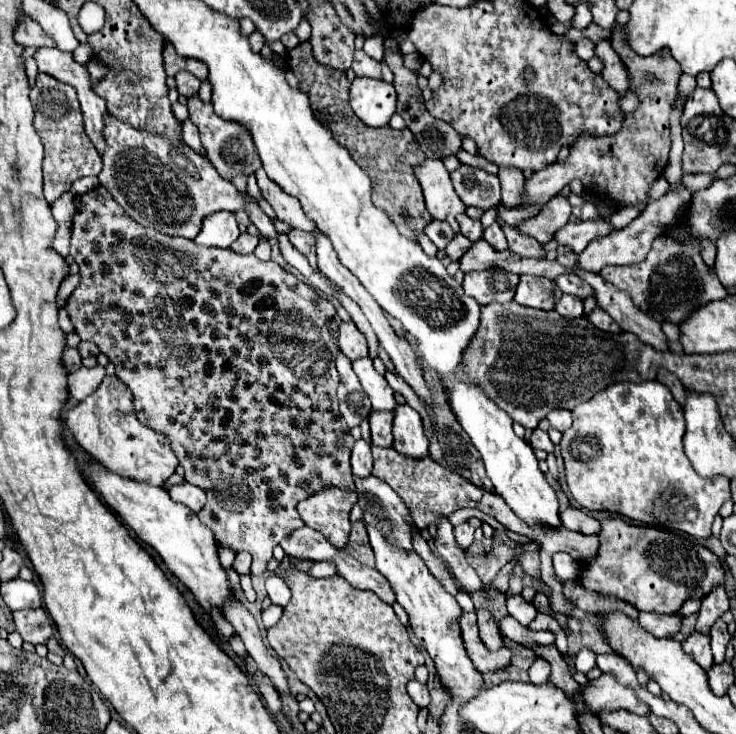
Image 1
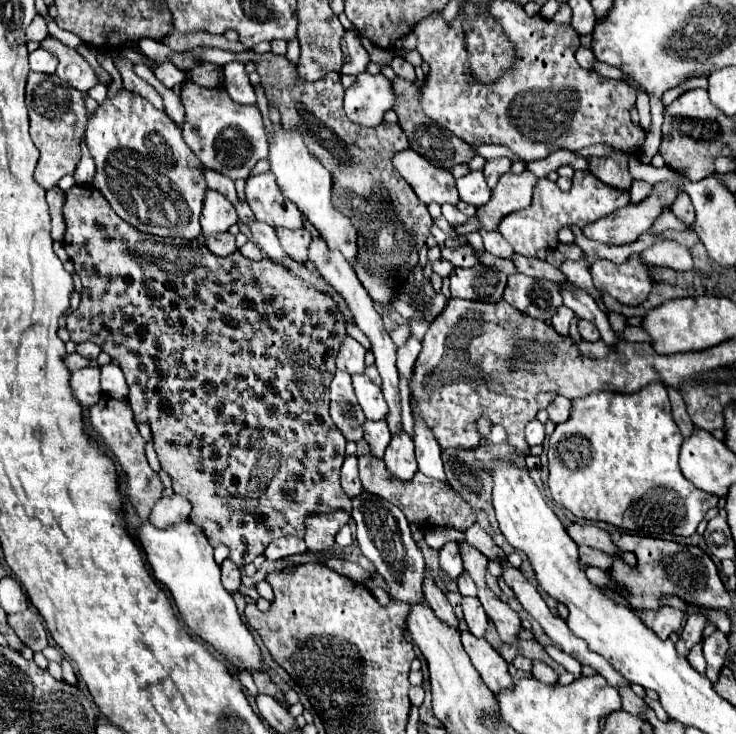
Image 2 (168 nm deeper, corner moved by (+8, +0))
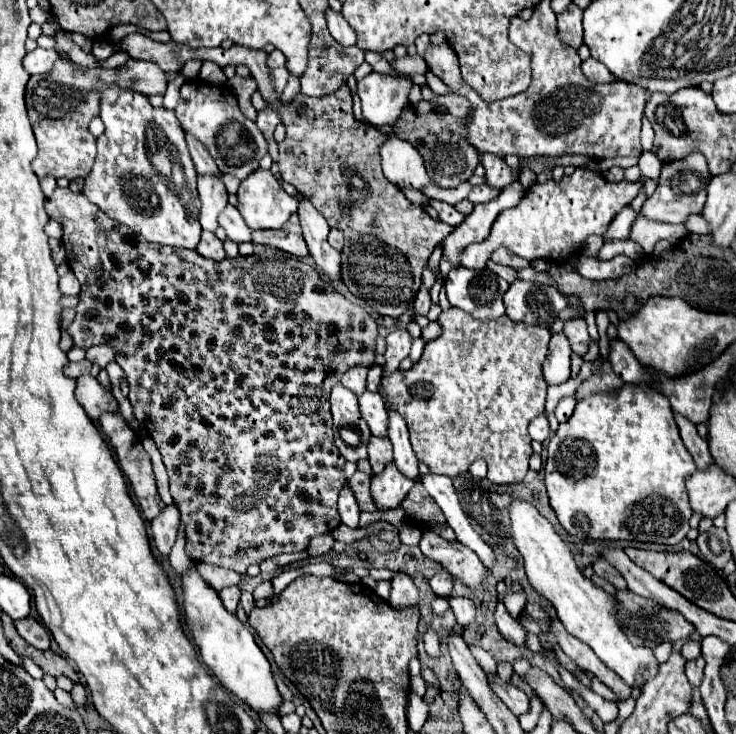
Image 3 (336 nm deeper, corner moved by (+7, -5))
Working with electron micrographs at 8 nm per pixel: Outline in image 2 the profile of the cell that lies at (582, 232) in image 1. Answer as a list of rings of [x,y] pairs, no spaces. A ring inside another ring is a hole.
[[[658,182],[658,184],[654,184],[654,190],[652,190],[652,194],[650,194],[646,200],[642,200],[642,202],[638,202],[638,204],[628,204],[628,206],[624,206],[624,208],[620,208],[620,210],[608,214],[608,216],[604,216],[604,218],[600,218],[600,220],[596,220],[596,222],[584,226],[582,232],[584,232],[586,238],[598,240],[598,242],[604,242],[604,244],[612,244],[612,242],[618,244],[618,246],[620,246],[620,244],[630,244],[630,242],[634,242],[644,230],[648,230],[648,228],[652,226],[652,222],[656,220],[656,216],[658,216],[664,208],[670,208],[670,206],[672,206],[672,202],[674,202],[674,198],[678,196],[678,192],[682,192],[682,188],[676,188],[676,186],[672,186],[670,182]]]

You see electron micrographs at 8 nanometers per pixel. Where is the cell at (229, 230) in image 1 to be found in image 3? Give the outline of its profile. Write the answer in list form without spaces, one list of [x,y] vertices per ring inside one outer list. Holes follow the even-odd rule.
[[[199,175],[197,189],[201,197],[201,227],[207,231],[215,231],[219,227],[217,215],[227,205],[227,189],[223,185],[223,179],[209,179],[209,175]]]

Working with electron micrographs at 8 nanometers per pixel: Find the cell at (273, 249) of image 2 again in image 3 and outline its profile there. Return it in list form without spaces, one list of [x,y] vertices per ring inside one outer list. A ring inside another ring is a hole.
[[[227,205],[225,211],[219,215],[219,225],[225,229],[225,233],[231,241],[235,241],[235,243],[251,241],[251,229],[245,225],[241,213],[233,205]]]

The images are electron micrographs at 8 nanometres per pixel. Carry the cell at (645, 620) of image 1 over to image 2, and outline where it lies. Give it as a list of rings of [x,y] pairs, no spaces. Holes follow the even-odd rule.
[[[660,606],[658,610],[642,610],[636,614],[660,638],[668,638],[672,632],[678,632],[682,626],[682,616],[684,616],[680,610],[670,608],[670,606]]]

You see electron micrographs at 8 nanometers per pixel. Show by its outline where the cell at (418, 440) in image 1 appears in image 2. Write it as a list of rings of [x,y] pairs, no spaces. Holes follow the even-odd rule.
[[[404,428],[400,430],[400,434],[392,436],[392,442],[388,444],[384,454],[384,462],[388,470],[400,480],[410,480],[418,470],[414,460],[414,442]]]

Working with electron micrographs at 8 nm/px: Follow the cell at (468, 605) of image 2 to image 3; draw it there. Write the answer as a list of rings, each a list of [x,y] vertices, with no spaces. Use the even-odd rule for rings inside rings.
[[[455,597],[451,599],[451,609],[459,625],[467,627],[475,619],[475,603],[469,597]]]

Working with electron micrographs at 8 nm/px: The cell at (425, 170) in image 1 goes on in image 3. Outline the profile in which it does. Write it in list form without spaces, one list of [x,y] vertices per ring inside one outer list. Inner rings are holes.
[[[389,135],[389,139],[381,145],[379,153],[383,159],[383,175],[393,185],[419,189],[431,183],[423,159],[411,143],[405,143],[403,139]]]

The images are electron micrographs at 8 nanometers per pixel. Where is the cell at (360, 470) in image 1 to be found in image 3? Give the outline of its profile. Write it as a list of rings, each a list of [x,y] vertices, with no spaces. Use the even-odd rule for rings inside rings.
[[[343,487],[341,493],[339,493],[339,503],[337,503],[337,511],[341,515],[341,523],[345,523],[347,527],[357,527],[357,521],[359,521],[359,507],[357,507],[357,501],[353,497],[353,493],[349,491],[349,487]]]

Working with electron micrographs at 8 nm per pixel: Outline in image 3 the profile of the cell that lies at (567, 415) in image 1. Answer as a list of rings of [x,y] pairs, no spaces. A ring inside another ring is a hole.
[[[577,395],[563,397],[563,399],[557,403],[557,409],[555,409],[555,417],[557,417],[557,421],[559,421],[559,423],[565,423],[565,421],[571,417],[575,405],[577,405]]]

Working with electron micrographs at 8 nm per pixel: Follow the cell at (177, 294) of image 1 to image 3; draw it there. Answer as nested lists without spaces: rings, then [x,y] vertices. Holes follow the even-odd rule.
[[[55,189],[45,201],[45,211],[51,219],[59,221],[63,227],[63,247],[67,253],[67,263],[75,277],[81,283],[79,303],[75,307],[75,321],[69,325],[69,335],[73,337],[75,347],[89,349],[93,345],[109,343],[117,351],[117,363],[123,367],[129,379],[129,401],[137,421],[145,421],[149,435],[153,437],[163,463],[171,479],[171,495],[185,523],[185,553],[189,559],[199,563],[211,563],[217,567],[233,569],[245,575],[249,565],[261,565],[269,557],[281,553],[305,551],[309,541],[317,535],[331,533],[339,523],[337,513],[337,495],[345,485],[343,465],[339,449],[333,443],[333,421],[329,411],[331,389],[339,383],[341,375],[357,365],[371,367],[375,359],[375,339],[377,339],[377,321],[365,313],[359,305],[347,301],[329,281],[325,281],[319,271],[303,259],[285,255],[277,249],[265,249],[249,257],[235,257],[223,261],[211,261],[201,257],[191,249],[163,247],[141,239],[135,231],[129,231],[123,223],[109,219],[97,205],[89,203],[85,195],[73,193],[71,189]]]

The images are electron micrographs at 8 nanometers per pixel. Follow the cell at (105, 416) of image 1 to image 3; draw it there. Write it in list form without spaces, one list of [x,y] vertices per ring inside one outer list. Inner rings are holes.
[[[105,413],[99,423],[101,423],[101,429],[103,429],[103,433],[107,435],[111,447],[115,449],[119,469],[123,471],[123,475],[125,475],[125,477],[129,479],[129,483],[131,483],[131,491],[133,491],[133,495],[135,495],[135,499],[137,499],[137,503],[139,503],[139,509],[141,509],[143,517],[145,517],[147,521],[151,521],[153,517],[157,517],[157,515],[165,509],[165,503],[161,501],[159,493],[157,493],[157,485],[155,485],[155,475],[153,475],[151,459],[149,459],[149,455],[145,453],[145,449],[143,449],[143,445],[141,445],[141,439],[127,427],[127,423],[123,421],[123,417],[121,417],[119,413],[117,413],[117,415]]]

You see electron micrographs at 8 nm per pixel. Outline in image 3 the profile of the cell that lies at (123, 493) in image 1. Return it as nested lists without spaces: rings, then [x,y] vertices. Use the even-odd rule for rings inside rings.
[[[189,571],[181,577],[183,595],[185,595],[185,617],[187,627],[193,633],[195,645],[199,653],[221,681],[221,685],[231,691],[239,701],[251,707],[257,715],[279,715],[279,707],[283,697],[275,687],[275,679],[271,675],[271,667],[253,635],[245,629],[245,625],[229,611],[225,611],[219,595],[199,577],[197,571]]]

